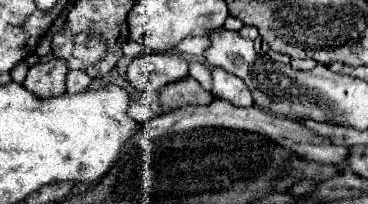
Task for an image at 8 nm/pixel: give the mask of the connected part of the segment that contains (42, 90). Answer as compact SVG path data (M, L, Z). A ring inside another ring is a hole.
M50 59L46 63L38 61L36 65L30 67L26 79L22 85L38 97L50 97L50 95L60 95L66 91L64 79L68 73L66 59Z

